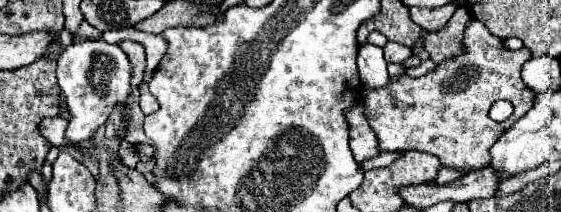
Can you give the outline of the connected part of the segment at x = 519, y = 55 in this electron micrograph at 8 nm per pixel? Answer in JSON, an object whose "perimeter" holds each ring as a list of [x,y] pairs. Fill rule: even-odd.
{"perimeter":[[[472,20],[468,24],[464,40],[464,56],[458,56],[458,60],[446,60],[438,64],[430,74],[422,78],[410,78],[406,74],[390,76],[390,82],[384,88],[364,88],[364,114],[378,138],[380,152],[420,150],[438,156],[440,162],[446,166],[478,170],[486,166],[486,160],[490,160],[488,150],[494,144],[494,140],[498,140],[502,132],[506,132],[518,118],[522,118],[532,108],[536,94],[520,78],[520,68],[526,60],[532,58],[532,54],[526,48],[506,50],[502,46],[502,40],[490,34],[490,30],[478,20]],[[498,100],[508,100],[514,106],[514,114],[504,122],[494,122],[492,118],[488,118],[490,106]]]}

